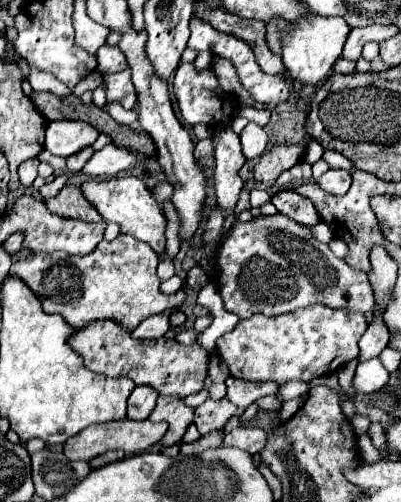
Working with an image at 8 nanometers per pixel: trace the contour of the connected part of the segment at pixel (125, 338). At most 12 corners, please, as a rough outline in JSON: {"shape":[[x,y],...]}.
{"shape":[[111,319],[75,329],[91,371],[185,399],[209,351],[133,339]]}

